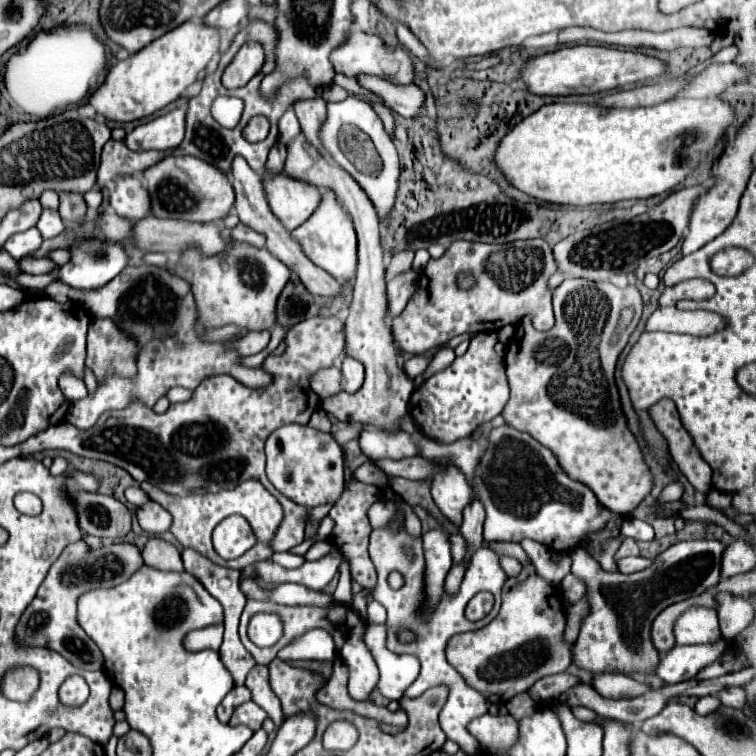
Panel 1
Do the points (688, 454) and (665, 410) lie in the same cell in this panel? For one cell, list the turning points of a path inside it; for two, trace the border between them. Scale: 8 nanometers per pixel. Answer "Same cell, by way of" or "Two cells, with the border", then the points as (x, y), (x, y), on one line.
Same cell, by way of (670, 431)

